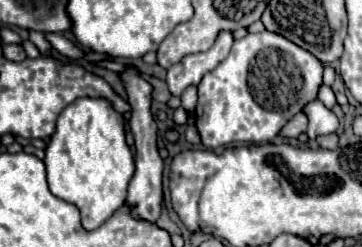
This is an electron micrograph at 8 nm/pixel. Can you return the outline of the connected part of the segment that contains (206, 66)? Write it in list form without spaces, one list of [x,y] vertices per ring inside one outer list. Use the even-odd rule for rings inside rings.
[[[224,30],[218,34],[218,38],[210,50],[184,56],[178,64],[170,66],[166,73],[166,83],[172,96],[180,96],[188,86],[198,86],[202,82],[204,74],[214,70],[216,64],[220,64],[220,60],[224,60],[224,56],[228,56],[232,42],[234,42],[232,32]]]

